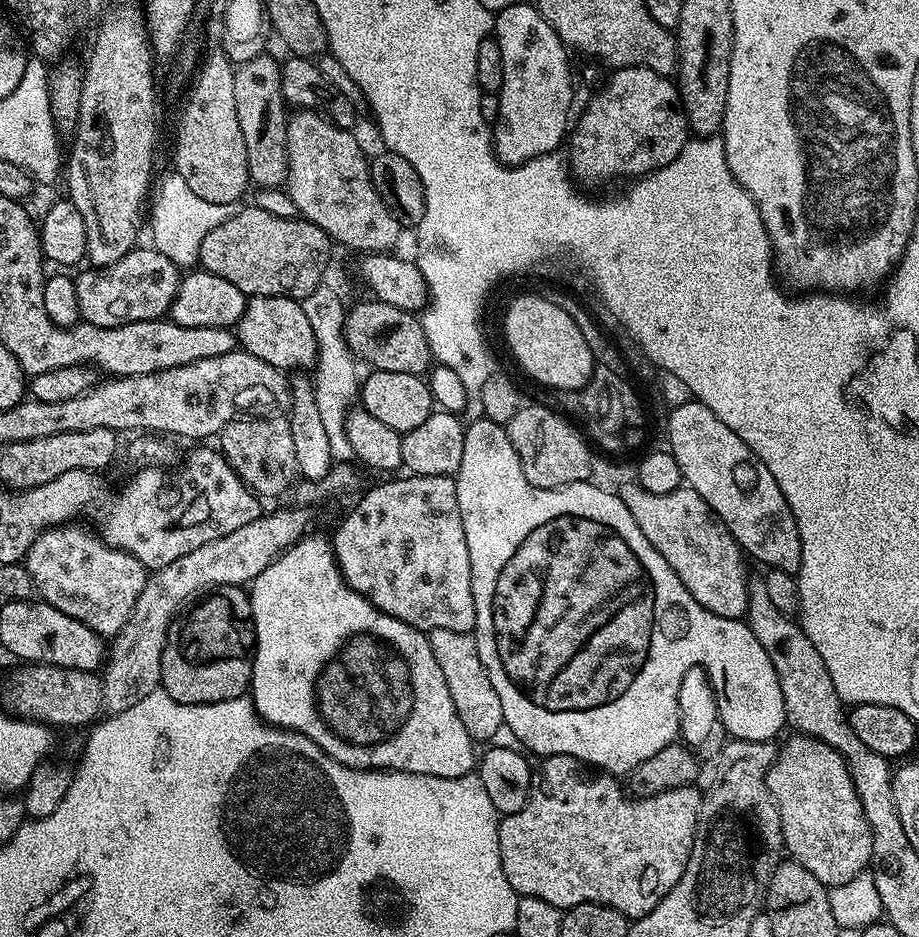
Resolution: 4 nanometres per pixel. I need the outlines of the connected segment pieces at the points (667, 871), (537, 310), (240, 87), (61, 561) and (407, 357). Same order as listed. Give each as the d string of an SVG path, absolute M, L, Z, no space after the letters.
M546 756L539 763L540 765L538 763L535 765L532 773L532 785L530 794L526 798L526 806L522 806L522 810L504 816L500 820L498 850L502 858L502 870L506 874L506 882L510 882L517 896L542 898L542 902L550 902L550 906L561 910L567 910L579 904L605 904L629 918L639 918L650 914L650 910L654 910L654 906L658 906L658 902L666 898L666 894L678 882L678 878L682 878L682 870L686 870L686 862L690 858L690 850L696 837L696 823L700 820L701 789L687 784L681 788L666 790L662 794L633 798L625 789L625 793L620 789L620 784L616 781L619 779L615 775L593 770L589 765L581 764L572 756Z
M538 294L520 296L509 306L504 316L504 336L525 374L548 388L560 388L561 393L575 392L592 377L593 356L573 318Z
M261 54L234 71L234 107L242 130L242 142L246 142L248 178L260 188L276 188L279 184L281 187L288 179L285 130L289 113L280 85L281 61L268 55Z
M69 522L59 528L47 528L45 532L30 546L28 555L24 557L22 563L27 568L33 586L38 593L39 599L44 603L62 610L70 618L78 618L90 630L94 630L105 638L117 636L126 626L142 590L148 582L149 569L138 562L128 552L123 552L120 548L111 548L99 535L87 532L84 528L76 528L75 523Z
M368 298L365 304L356 304L347 309L344 313L344 338L348 343L349 350L357 361L372 364L375 371L394 370L398 374L414 374L424 376L433 367L432 351L430 342L426 340L424 328L419 319L413 313L402 310L398 306L390 306L386 302L375 298Z

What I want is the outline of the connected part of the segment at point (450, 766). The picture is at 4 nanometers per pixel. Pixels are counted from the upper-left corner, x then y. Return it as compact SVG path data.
M305 534L298 543L286 549L273 564L266 566L266 570L262 570L262 574L258 574L258 578L250 585L252 613L256 627L256 657L252 663L250 699L261 721L274 728L286 728L290 732L302 733L306 738L313 740L327 756L347 768L409 772L438 778L458 778L469 775L477 767L478 752L472 749L475 748L474 742L470 734L466 734L466 726L462 726L462 718L458 718L458 710L454 710L450 690L446 690L446 678L442 678L442 670L438 670L438 662L434 662L434 654L428 645L427 635L419 628L412 628L390 614L379 612L362 594L350 588L336 564L331 539L327 535L312 535Z

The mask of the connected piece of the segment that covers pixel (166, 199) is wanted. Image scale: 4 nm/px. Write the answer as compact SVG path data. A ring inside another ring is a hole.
M169 174L161 182L160 189L158 188L159 184L150 204L150 216L152 212L151 247L166 254L166 258L170 258L170 262L174 262L177 268L191 269L200 255L202 238L206 238L206 234L210 234L214 226L222 226L222 222L232 217L233 205L211 204L203 198L198 198L198 194L194 194L194 190L190 190L190 186L186 186L186 182L182 182L182 178L175 174Z

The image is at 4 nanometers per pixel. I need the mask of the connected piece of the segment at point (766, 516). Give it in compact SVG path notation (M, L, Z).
M691 398L684 405L671 409L668 416L667 451L672 453L678 470L682 470L684 484L693 488L714 510L714 514L730 530L749 557L769 569L780 568L783 572L799 573L802 566L802 542L794 514L774 482L774 474L762 466L762 462L710 410L699 400Z

